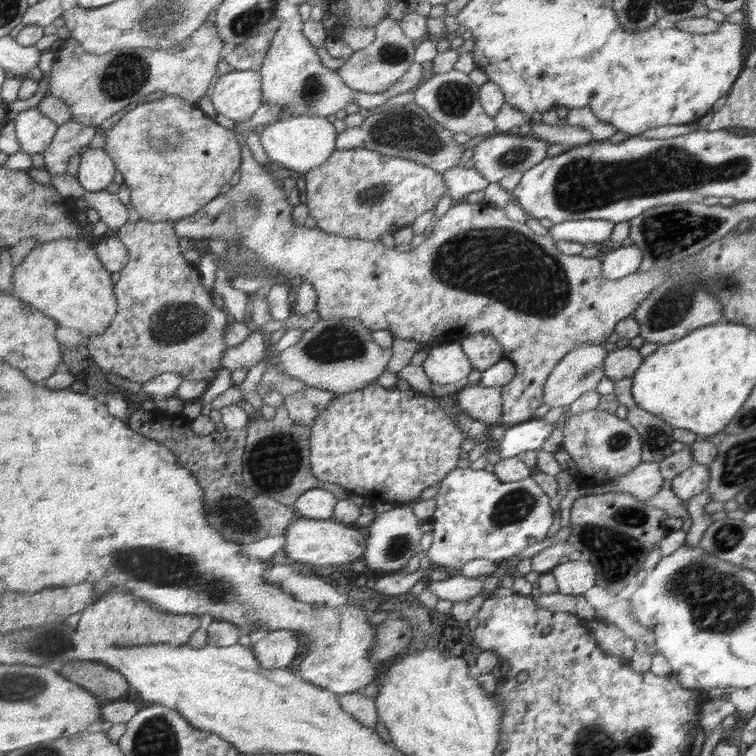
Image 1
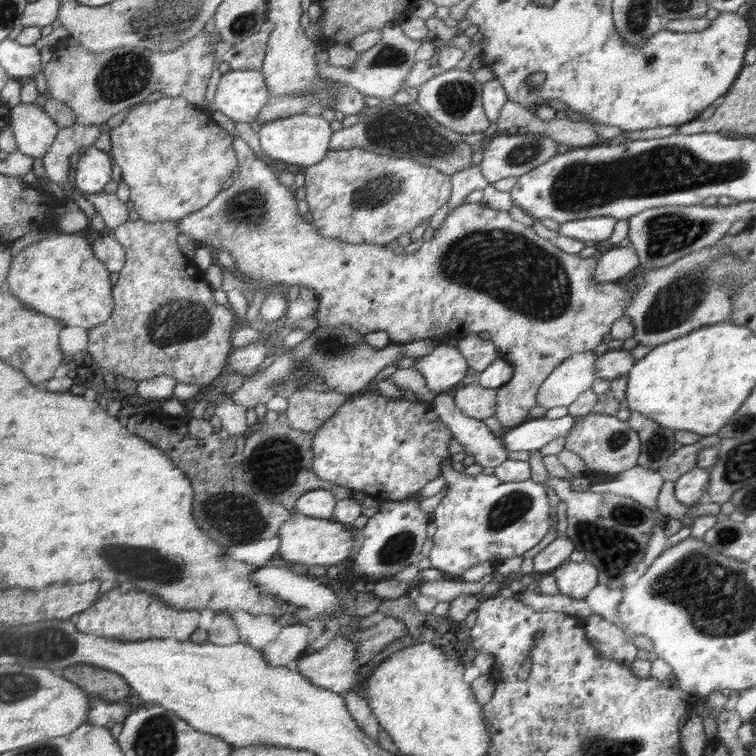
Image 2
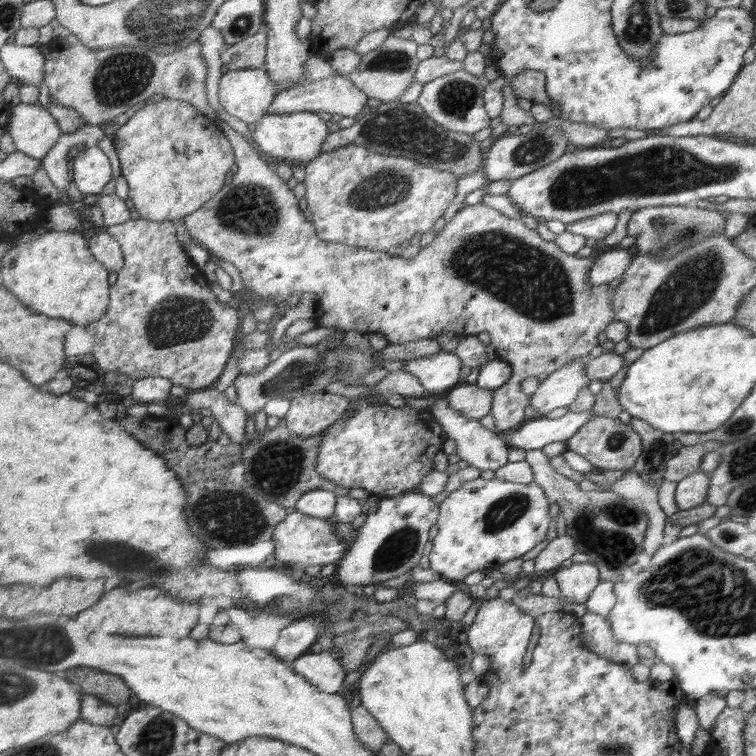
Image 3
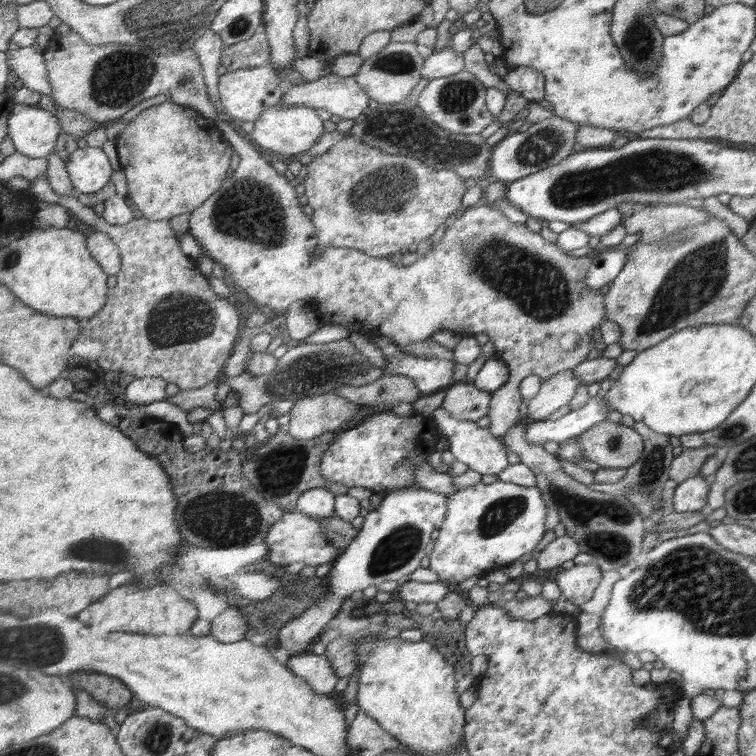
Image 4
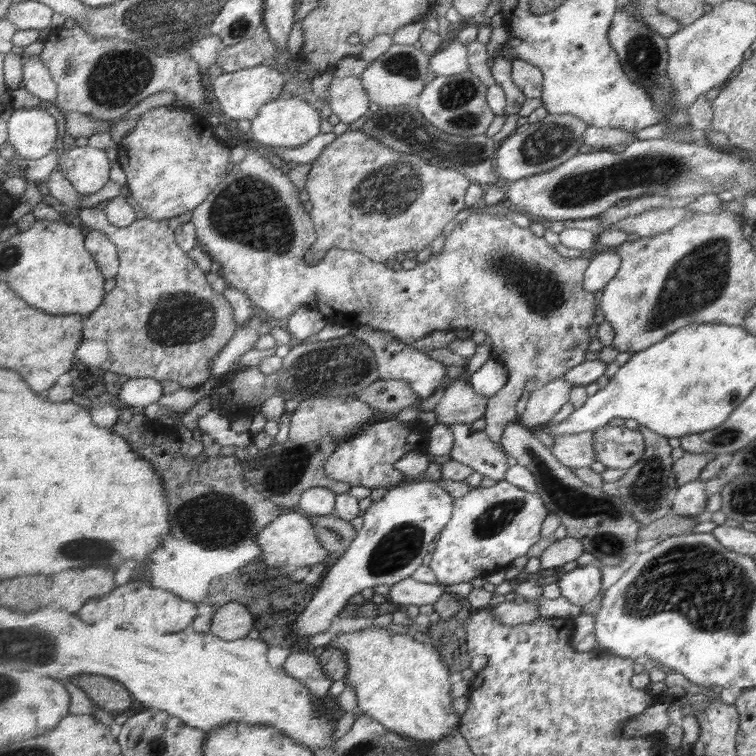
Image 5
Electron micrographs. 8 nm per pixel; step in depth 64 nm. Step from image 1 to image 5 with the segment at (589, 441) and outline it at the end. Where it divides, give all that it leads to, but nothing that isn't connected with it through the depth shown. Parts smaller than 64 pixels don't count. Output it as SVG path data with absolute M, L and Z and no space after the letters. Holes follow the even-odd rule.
M605 426L594 429L596 462L609 468L630 468L642 460L646 452L643 434L622 426Z

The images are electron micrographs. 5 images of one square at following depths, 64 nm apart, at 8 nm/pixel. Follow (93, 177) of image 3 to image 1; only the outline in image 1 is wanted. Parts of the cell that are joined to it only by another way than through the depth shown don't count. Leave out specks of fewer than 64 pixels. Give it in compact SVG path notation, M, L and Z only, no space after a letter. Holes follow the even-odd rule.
M89 148L83 152L79 182L88 191L100 192L116 180L118 170L115 159L105 148Z

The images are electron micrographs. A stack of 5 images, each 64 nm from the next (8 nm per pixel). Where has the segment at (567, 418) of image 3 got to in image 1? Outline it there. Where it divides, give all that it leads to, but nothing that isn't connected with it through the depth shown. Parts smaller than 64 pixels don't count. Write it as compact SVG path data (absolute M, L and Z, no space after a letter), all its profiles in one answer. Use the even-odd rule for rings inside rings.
M530 419L529 422L507 427L504 437L497 444L500 458L506 460L518 456L526 450L539 450L552 432L555 423L547 423L544 419Z

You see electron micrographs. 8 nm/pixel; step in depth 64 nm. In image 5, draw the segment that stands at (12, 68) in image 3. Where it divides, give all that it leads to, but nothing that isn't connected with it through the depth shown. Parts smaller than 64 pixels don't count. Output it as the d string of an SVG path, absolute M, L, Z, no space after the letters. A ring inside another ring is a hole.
M42 55L30 59L24 57L24 87L42 100L56 104L60 93L59 86Z

